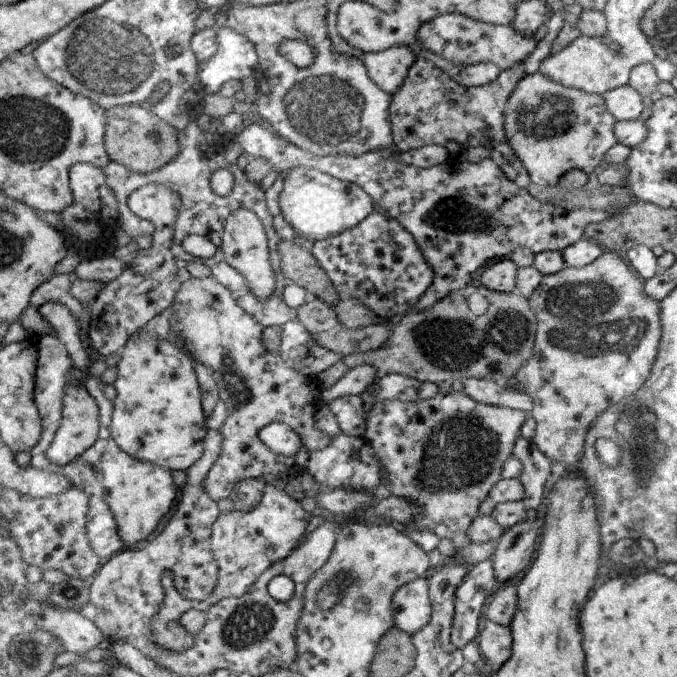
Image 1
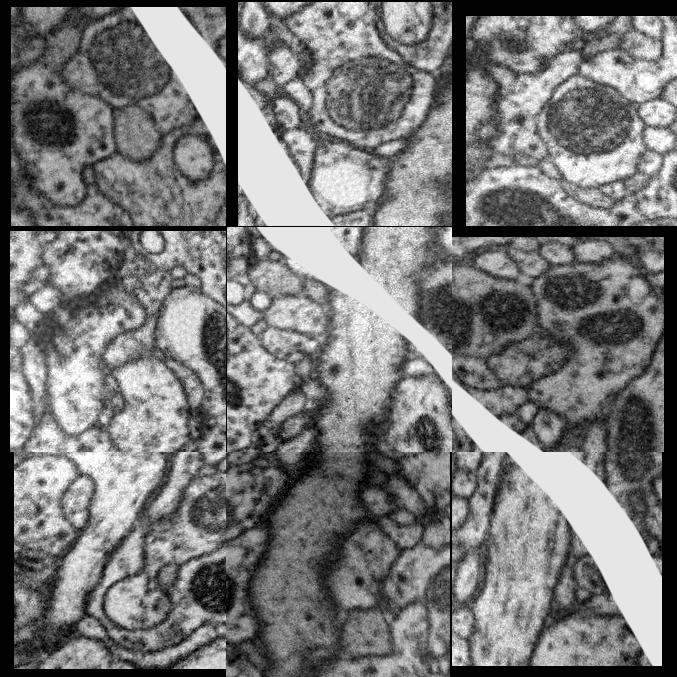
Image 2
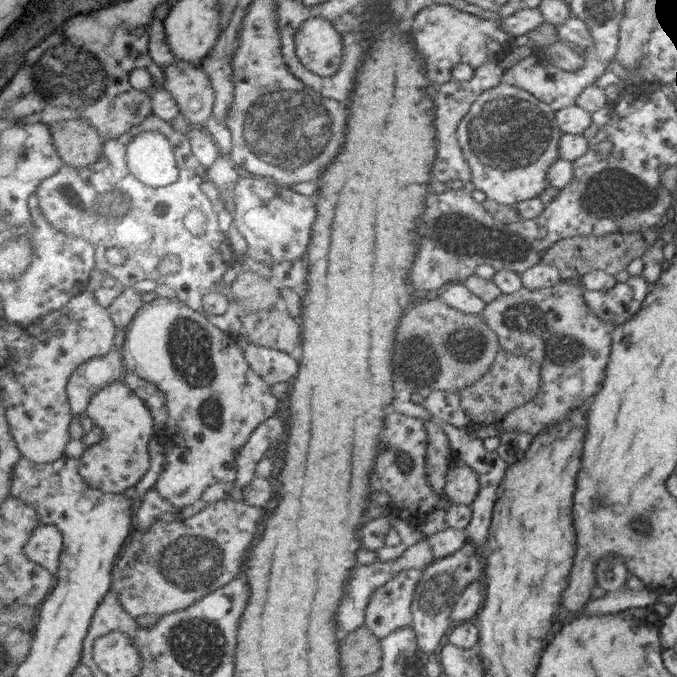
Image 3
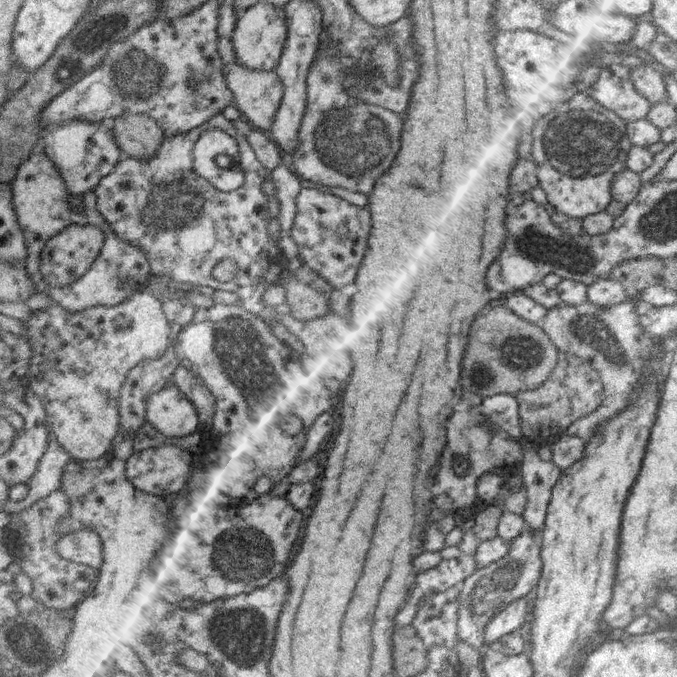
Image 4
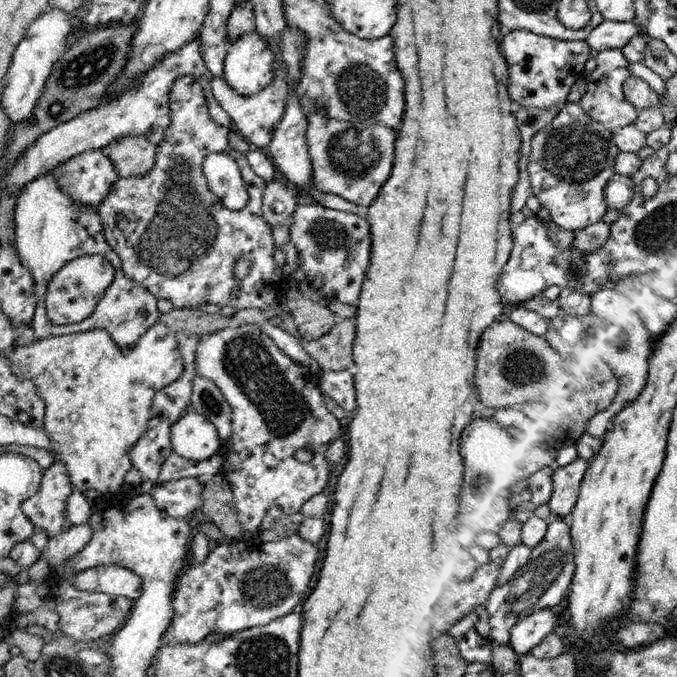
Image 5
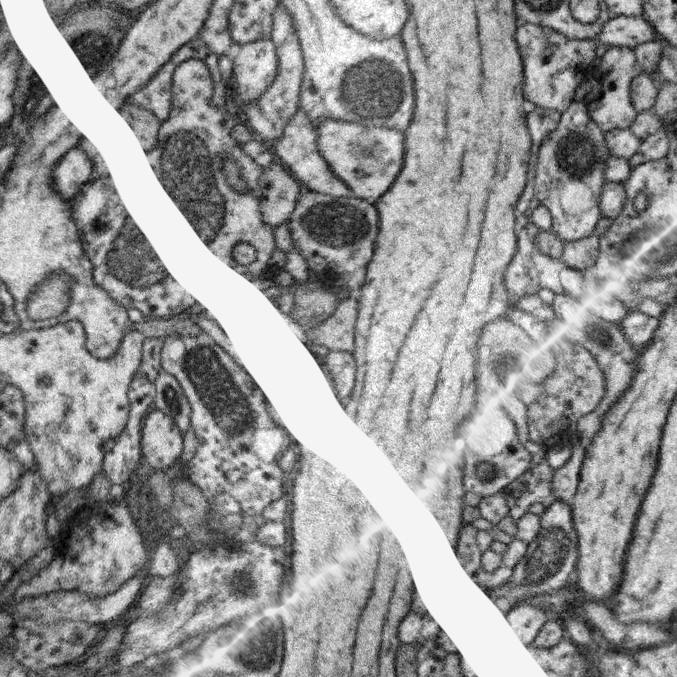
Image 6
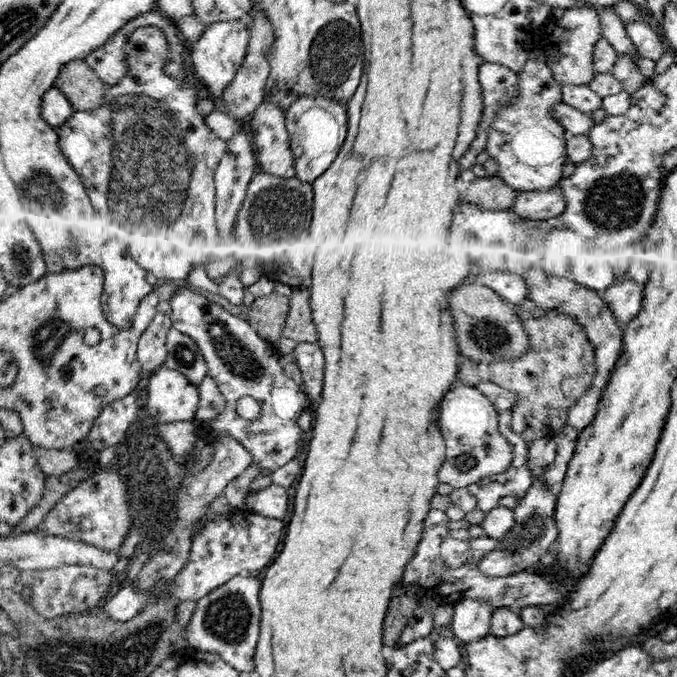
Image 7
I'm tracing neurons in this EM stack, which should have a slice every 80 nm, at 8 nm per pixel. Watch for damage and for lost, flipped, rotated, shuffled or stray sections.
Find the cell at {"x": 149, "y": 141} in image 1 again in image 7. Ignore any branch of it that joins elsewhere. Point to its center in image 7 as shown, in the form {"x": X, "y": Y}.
{"x": 82, "y": 84}

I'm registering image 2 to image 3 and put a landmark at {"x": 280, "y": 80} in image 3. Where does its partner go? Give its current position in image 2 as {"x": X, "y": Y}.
{"x": 366, "y": 48}

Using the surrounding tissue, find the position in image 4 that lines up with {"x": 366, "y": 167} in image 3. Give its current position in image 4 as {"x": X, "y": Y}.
{"x": 430, "y": 182}

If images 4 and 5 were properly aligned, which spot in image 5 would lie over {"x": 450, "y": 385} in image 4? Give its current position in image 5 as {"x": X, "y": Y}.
{"x": 460, "y": 403}

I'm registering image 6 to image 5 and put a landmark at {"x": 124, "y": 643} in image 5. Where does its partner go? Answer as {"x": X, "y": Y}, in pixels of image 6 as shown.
{"x": 84, "y": 670}

